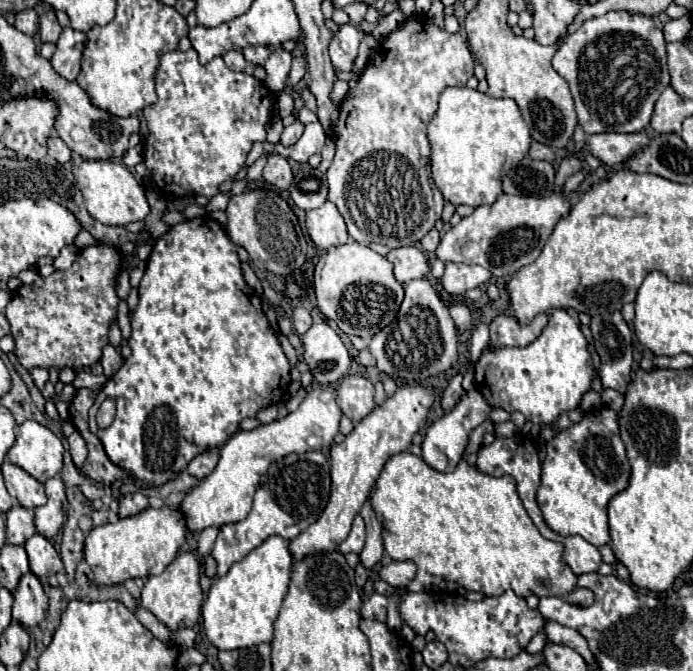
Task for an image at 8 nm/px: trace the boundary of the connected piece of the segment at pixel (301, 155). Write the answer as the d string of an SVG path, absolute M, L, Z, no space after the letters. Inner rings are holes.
M308 123L306 129L304 129L304 133L302 133L302 137L294 145L284 147L284 145L276 143L274 145L274 153L282 153L284 157L290 157L294 161L304 163L304 161L308 161L310 155L322 151L324 139L326 139L326 135L324 135L322 125L320 123Z

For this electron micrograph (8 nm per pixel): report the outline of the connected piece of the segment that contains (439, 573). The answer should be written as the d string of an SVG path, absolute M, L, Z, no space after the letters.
M487 419L471 432L462 461L450 473L432 469L422 461L422 457L408 451L388 459L374 491L370 493L372 507L378 519L382 517L384 525L384 551L396 561L410 559L418 565L408 591L432 591L440 581L454 581L468 591L478 591L488 597L498 597L508 589L520 597L528 597L528 593L534 593L536 597L566 597L576 587L578 577L562 561L564 545L548 541L538 533L516 493L516 481L510 475L492 477L467 463L467 456L482 446L484 435L493 433L487 431L489 424Z

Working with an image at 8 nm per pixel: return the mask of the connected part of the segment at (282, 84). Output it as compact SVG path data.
M276 47L276 49L270 53L264 69L266 69L266 73L268 73L266 85L268 85L272 91L284 91L284 89L288 91L288 87L286 87L286 77L288 77L288 73L290 73L290 61L292 61L290 53L284 51L282 47Z

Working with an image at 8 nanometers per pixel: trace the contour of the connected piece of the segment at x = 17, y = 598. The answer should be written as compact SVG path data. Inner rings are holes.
M28 573L20 579L18 589L14 593L14 609L12 617L24 627L36 627L44 621L48 609L48 597L36 575Z

